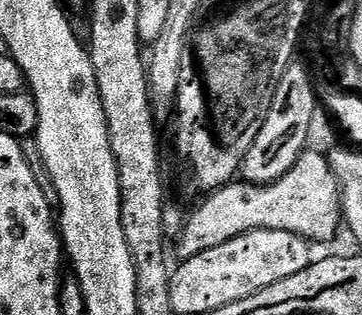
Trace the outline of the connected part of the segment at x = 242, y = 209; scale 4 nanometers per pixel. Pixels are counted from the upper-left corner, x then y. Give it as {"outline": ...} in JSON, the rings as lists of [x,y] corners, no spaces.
{"outline":[[[305,150],[294,169],[278,181],[263,185],[233,181],[211,192],[205,198],[208,200],[192,216],[187,216],[178,233],[180,240],[174,243],[175,254],[177,251],[181,260],[198,257],[198,253],[214,249],[214,245],[226,245],[226,241],[258,229],[294,233],[313,244],[330,242],[342,227],[342,184],[328,164],[328,155],[312,150]]]}

